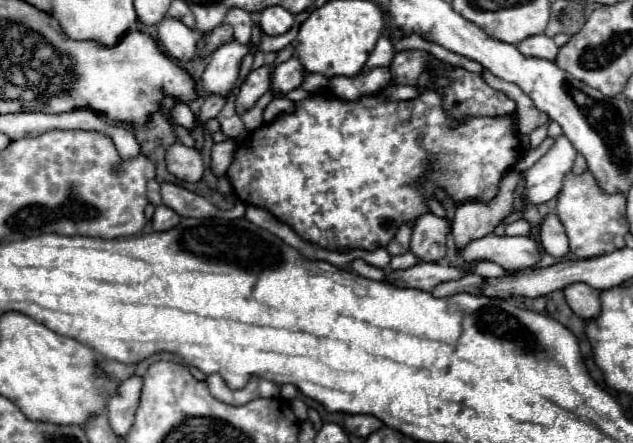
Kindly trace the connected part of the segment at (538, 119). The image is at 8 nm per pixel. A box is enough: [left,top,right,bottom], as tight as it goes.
[480,68,548,136]

